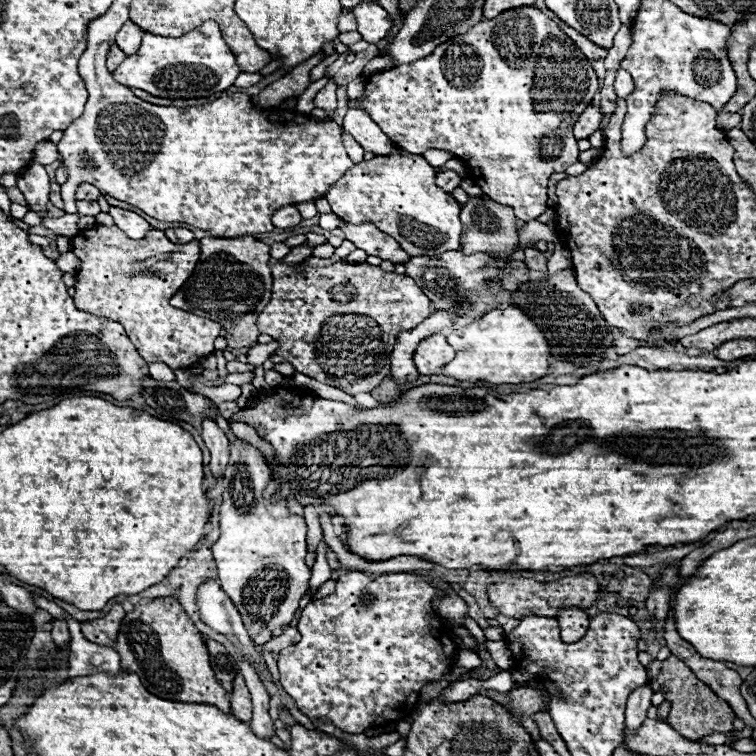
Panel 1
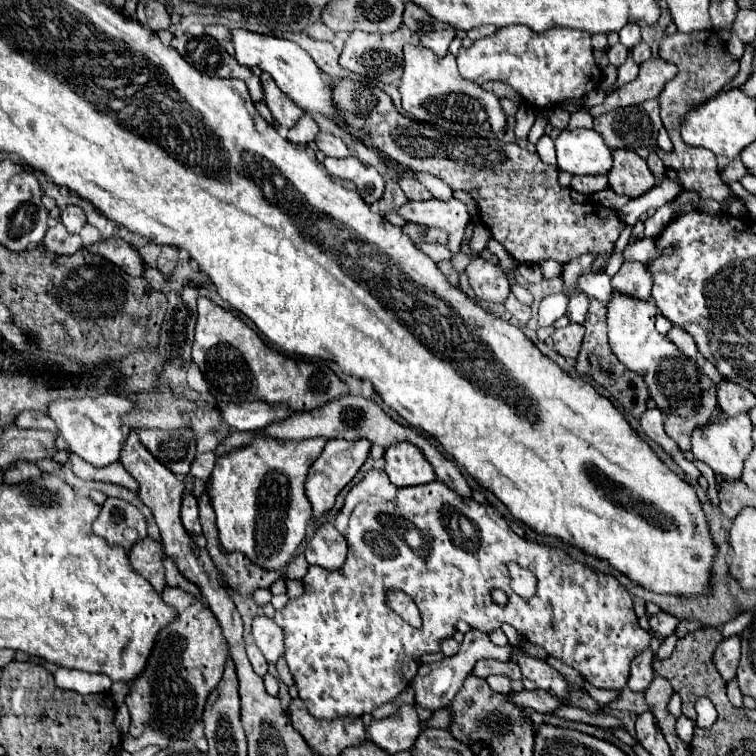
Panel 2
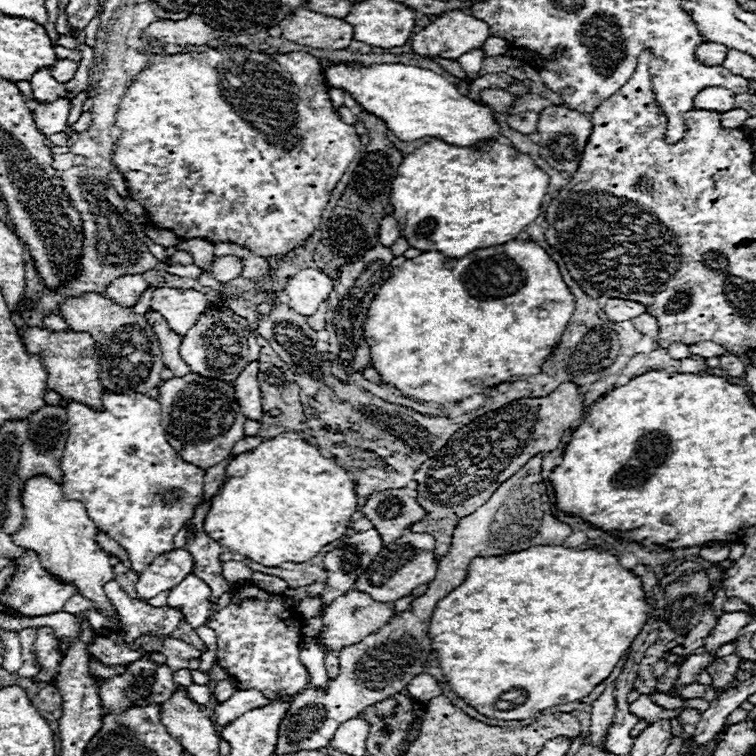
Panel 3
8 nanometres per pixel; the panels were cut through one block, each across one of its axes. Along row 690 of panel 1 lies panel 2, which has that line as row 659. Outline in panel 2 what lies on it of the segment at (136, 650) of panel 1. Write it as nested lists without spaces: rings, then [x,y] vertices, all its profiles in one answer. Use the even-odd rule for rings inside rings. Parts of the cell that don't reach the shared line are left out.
[[[166,588],[162,598],[178,610],[178,620],[158,634],[146,670],[130,686],[126,704],[132,714],[128,730],[132,738],[138,738],[146,724],[156,726],[174,738],[184,738],[192,730],[192,724],[200,720],[206,698],[220,682],[228,658],[228,642],[222,636],[220,624],[200,598],[178,588]]]

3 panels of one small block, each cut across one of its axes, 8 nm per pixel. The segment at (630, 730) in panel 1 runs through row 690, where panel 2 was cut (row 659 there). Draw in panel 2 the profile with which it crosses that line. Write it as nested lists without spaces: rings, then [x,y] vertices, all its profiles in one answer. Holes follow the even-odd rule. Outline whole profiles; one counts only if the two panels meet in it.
[[[650,648],[638,652],[632,660],[632,668],[630,668],[630,678],[628,678],[628,686],[634,692],[644,692],[648,688],[648,684],[654,678],[654,670],[652,670],[652,660],[654,660],[654,652]]]

